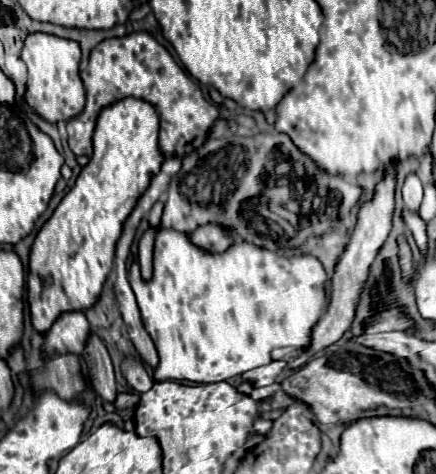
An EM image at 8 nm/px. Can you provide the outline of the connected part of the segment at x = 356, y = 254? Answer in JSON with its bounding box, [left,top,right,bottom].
[289,168,395,368]

